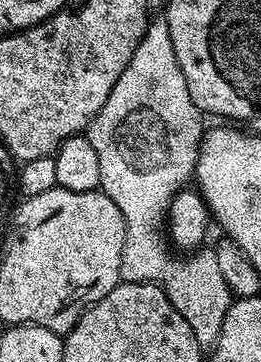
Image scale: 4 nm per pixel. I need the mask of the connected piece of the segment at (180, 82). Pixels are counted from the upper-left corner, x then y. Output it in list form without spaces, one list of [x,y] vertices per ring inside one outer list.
[[[157,17],[145,28],[145,36],[139,41],[127,69],[123,69],[119,81],[115,81],[111,97],[103,101],[103,109],[99,109],[96,117],[89,122],[87,134],[92,147],[95,148],[95,154],[99,156],[99,190],[111,197],[111,201],[119,205],[119,213],[123,213],[125,244],[121,262],[122,280],[126,283],[159,285],[163,293],[167,293],[167,301],[171,301],[171,305],[175,305],[179,313],[192,317],[195,337],[205,345],[219,337],[221,318],[235,298],[218,268],[216,253],[213,249],[197,249],[192,253],[182,254],[182,259],[173,259],[174,252],[168,246],[165,248],[159,240],[153,239],[153,235],[159,234],[160,231],[162,234],[163,220],[173,198],[188,184],[185,183],[188,179],[190,182],[194,178],[203,134],[201,119],[203,112],[195,105],[195,101],[191,101],[183,69],[179,69],[179,61],[175,61],[171,29],[164,17]]]

